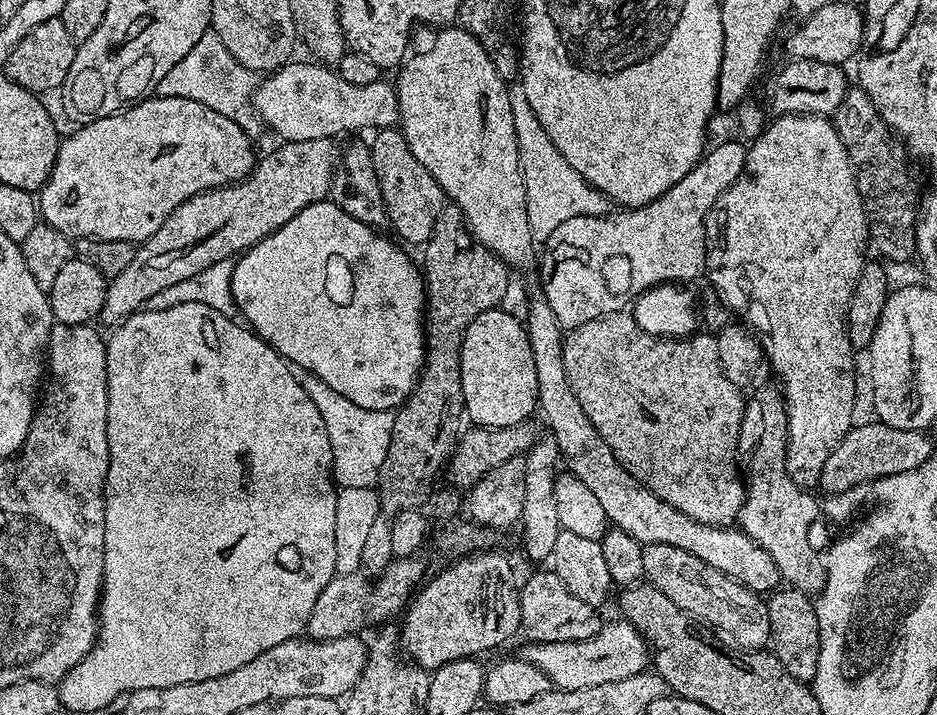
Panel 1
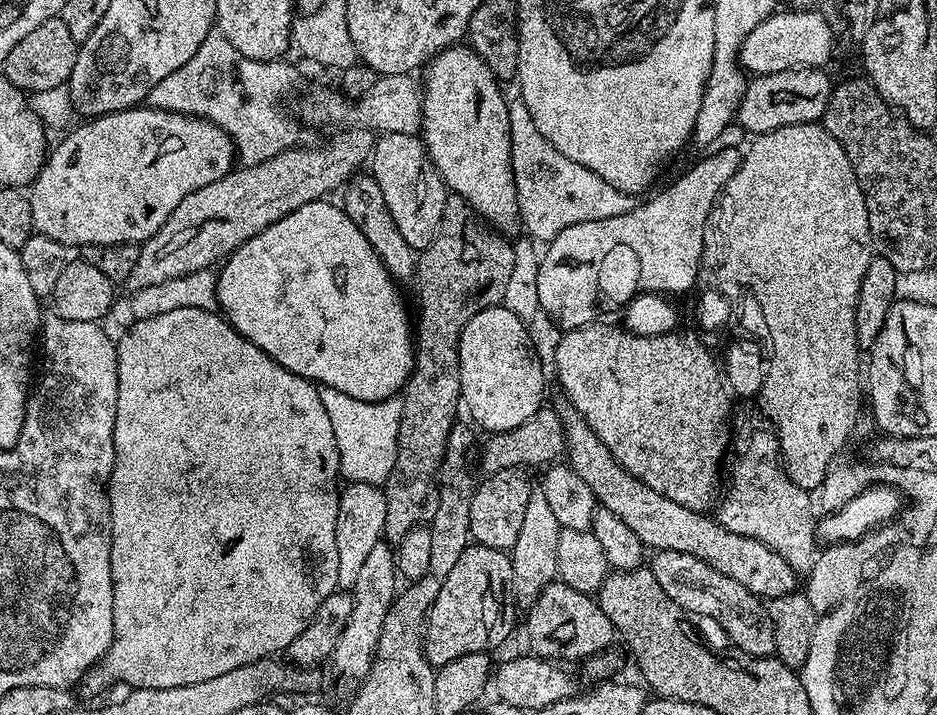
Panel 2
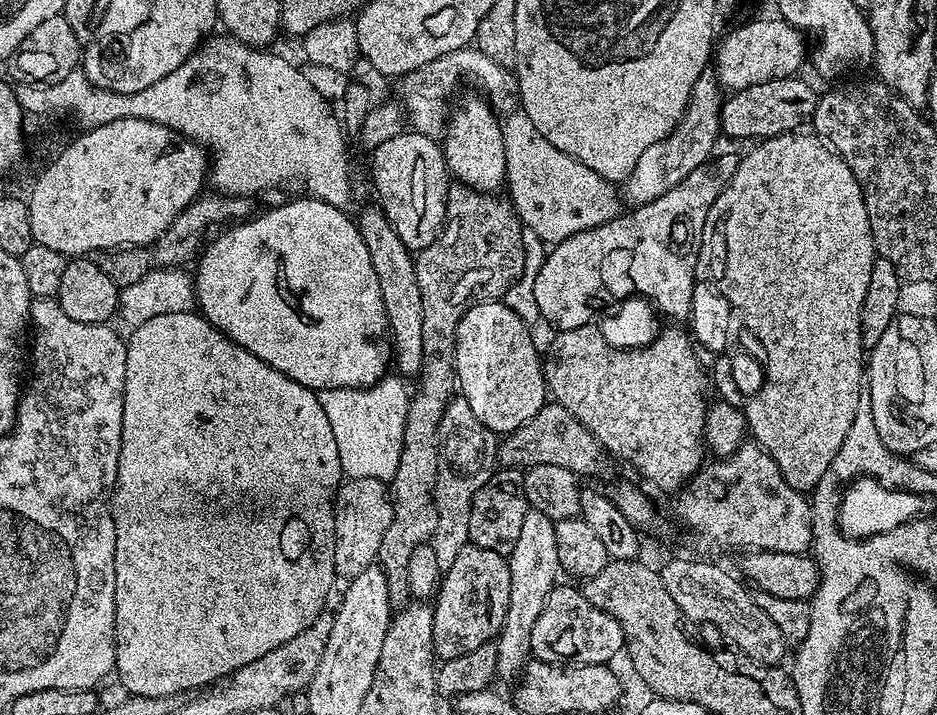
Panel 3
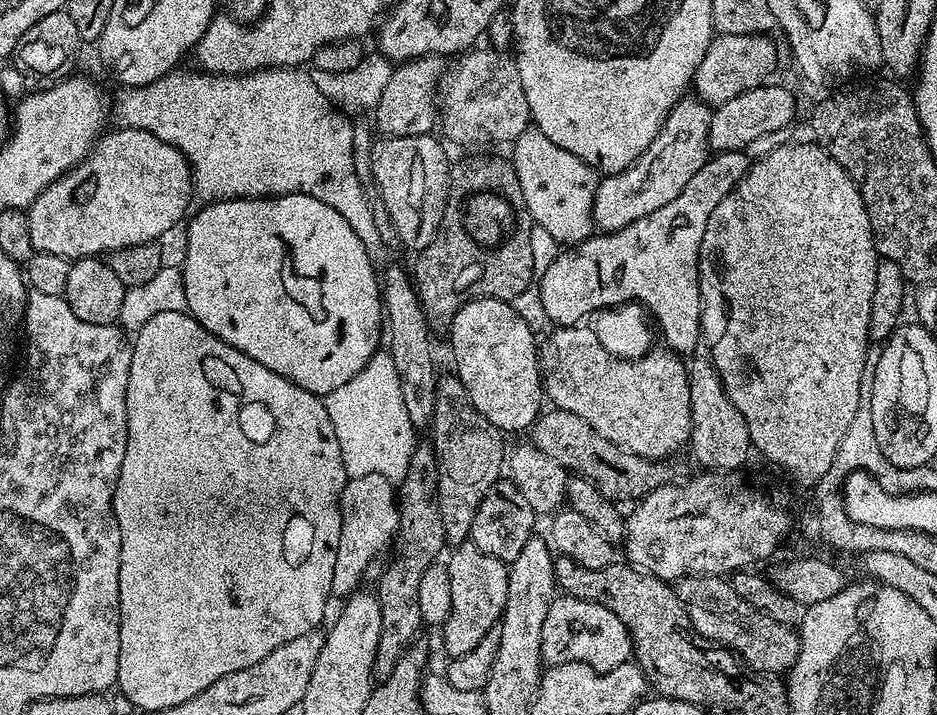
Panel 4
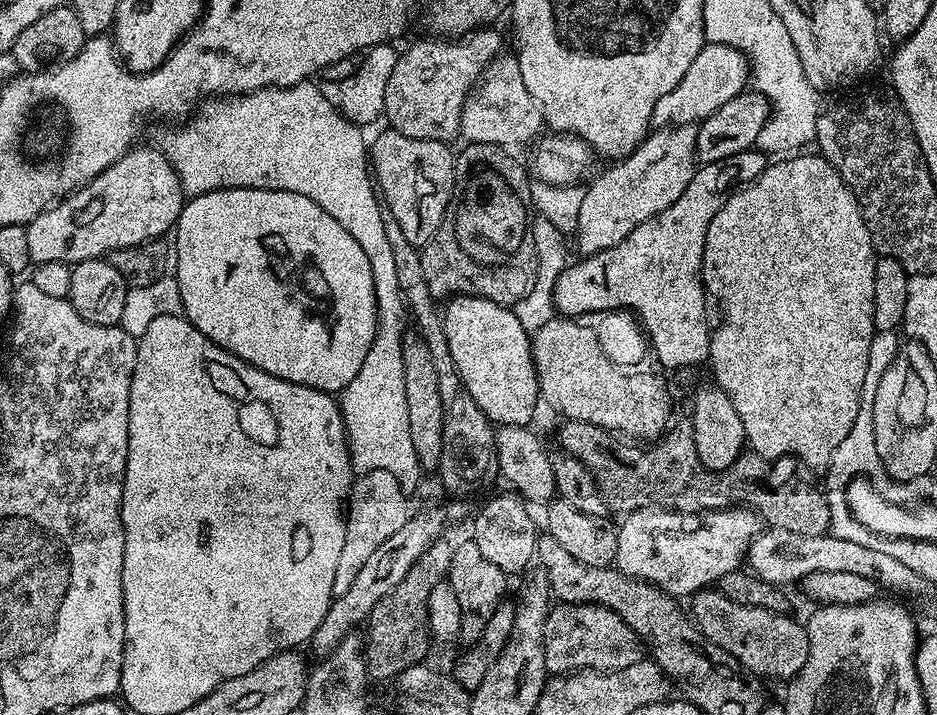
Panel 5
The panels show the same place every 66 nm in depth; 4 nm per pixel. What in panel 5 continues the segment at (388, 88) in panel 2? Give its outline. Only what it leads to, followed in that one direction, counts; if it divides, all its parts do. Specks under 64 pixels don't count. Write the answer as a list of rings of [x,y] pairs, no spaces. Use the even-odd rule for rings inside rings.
[[[495,56],[464,103],[459,135],[465,136],[463,139],[470,144],[497,144],[499,148],[511,149],[512,144],[535,141],[544,127],[544,115],[530,90],[526,90],[526,82],[522,82],[522,70],[516,56]]]

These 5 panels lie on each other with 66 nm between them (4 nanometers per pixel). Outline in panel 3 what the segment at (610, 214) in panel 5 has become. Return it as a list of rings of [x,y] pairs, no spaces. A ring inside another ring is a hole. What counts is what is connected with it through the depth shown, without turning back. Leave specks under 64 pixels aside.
[[[705,70],[694,82],[694,90],[688,99],[688,105],[684,111],[684,117],[676,123],[676,129],[660,144],[650,146],[642,158],[638,158],[638,166],[623,181],[622,196],[625,201],[636,200],[637,205],[653,204],[666,190],[678,186],[686,174],[698,170],[707,160],[711,160],[717,151],[716,139],[721,139],[720,111],[726,99],[722,91],[722,85],[716,78],[715,71]]]

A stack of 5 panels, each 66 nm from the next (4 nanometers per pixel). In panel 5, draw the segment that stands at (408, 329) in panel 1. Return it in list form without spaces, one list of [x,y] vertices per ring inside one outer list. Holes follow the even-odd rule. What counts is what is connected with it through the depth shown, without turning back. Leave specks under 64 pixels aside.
[[[227,188],[226,190],[214,190],[210,194],[191,197],[191,199],[185,203],[184,209],[181,210],[180,216],[176,220],[174,229],[174,237],[175,236],[174,277],[177,280],[178,291],[181,294],[182,315],[187,323],[194,325],[198,330],[202,330],[202,334],[206,334],[206,338],[210,338],[218,346],[225,348],[225,350],[232,353],[232,355],[242,358],[247,364],[252,364],[258,370],[266,370],[266,374],[274,374],[286,382],[294,382],[298,386],[310,386],[314,390],[322,390],[329,394],[339,394],[343,392],[345,386],[353,380],[354,374],[358,374],[358,370],[362,370],[362,362],[366,362],[366,354],[370,350],[370,346],[376,337],[376,299],[374,298],[374,278],[370,274],[370,262],[367,261],[362,246],[358,246],[358,242],[346,231],[346,226],[342,226],[342,222],[338,222],[338,218],[326,214],[326,210],[322,210],[322,206],[318,206],[318,202],[310,202],[310,198],[306,198],[302,194],[287,192],[286,190],[262,190],[261,188]]]

